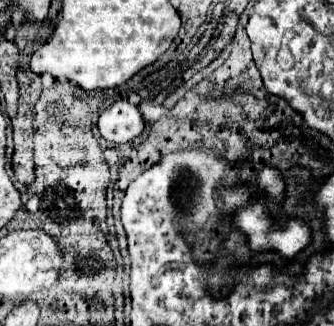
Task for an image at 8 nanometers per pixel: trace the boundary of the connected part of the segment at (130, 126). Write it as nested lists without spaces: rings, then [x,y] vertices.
[[[121,99],[99,115],[97,127],[105,141],[127,143],[141,135],[145,121],[135,105],[131,105],[127,99]]]

